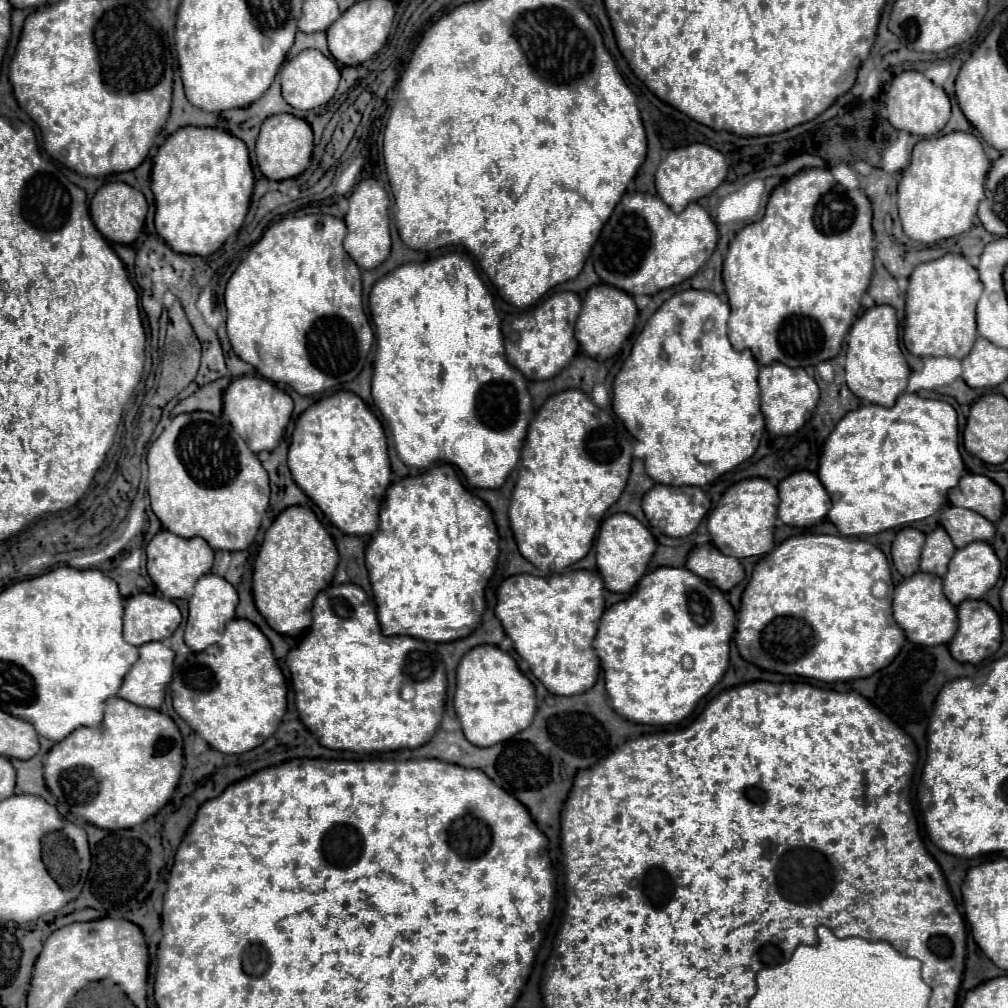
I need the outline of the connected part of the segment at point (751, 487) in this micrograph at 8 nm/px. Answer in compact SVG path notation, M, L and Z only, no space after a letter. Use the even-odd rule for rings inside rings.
M749 478L733 484L721 496L717 508L707 518L707 530L713 544L733 558L761 556L773 550L773 526L777 520L777 488L765 478Z

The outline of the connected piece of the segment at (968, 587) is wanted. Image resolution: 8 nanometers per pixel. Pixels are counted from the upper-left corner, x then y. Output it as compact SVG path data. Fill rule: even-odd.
M971 542L951 558L943 592L955 606L963 600L981 600L995 586L999 574L1001 562L993 548L987 542Z

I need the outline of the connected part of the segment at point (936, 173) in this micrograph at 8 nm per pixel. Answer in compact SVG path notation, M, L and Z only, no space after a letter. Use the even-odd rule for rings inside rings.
M951 132L935 140L921 140L913 148L913 160L899 180L899 216L903 232L921 244L933 244L967 232L977 216L991 160L973 134Z

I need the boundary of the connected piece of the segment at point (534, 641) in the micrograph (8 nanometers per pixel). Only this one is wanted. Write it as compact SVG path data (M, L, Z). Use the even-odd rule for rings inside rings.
M571 570L567 574L555 574L549 578L539 578L531 574L517 574L507 578L497 590L495 616L499 618L505 634L513 640L513 646L521 660L525 660L533 676L555 696L575 696L583 694L597 682L601 660L595 652L593 638L599 628L599 620L605 612L603 582L597 572Z

